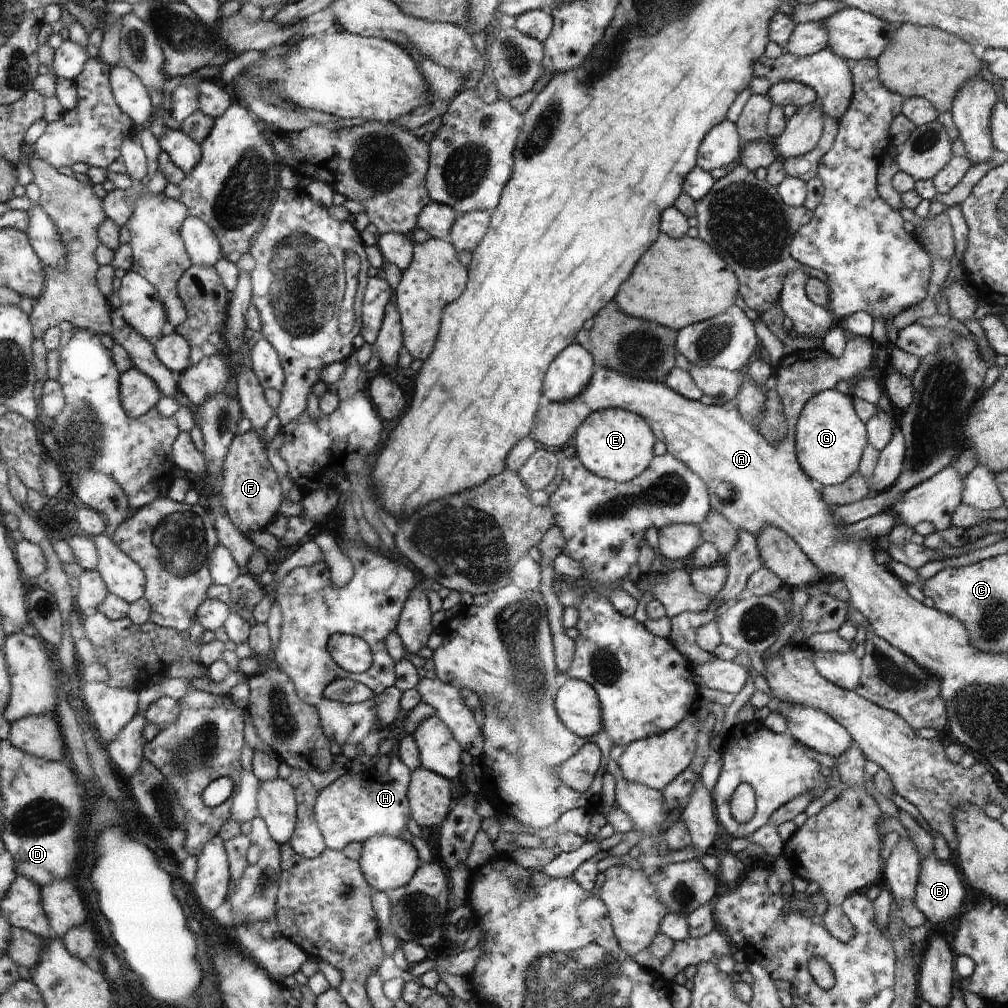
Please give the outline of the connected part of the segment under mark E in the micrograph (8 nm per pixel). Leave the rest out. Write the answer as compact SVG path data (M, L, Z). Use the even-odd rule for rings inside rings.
M607 408L589 415L571 443L575 446L577 457L590 472L614 483L628 484L649 468L654 459L652 450L656 438L653 429L638 413Z

